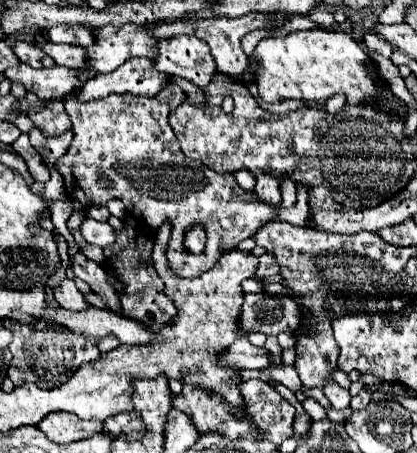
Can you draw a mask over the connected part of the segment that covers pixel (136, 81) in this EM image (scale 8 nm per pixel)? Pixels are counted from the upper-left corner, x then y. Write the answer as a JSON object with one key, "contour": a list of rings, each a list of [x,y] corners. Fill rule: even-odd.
{"contour":[[[132,57],[124,65],[116,67],[112,73],[96,75],[88,79],[80,91],[72,93],[76,101],[90,101],[90,99],[102,99],[110,93],[134,93],[134,95],[156,95],[166,83],[166,73],[160,73],[152,67],[152,61],[146,57]]]}

